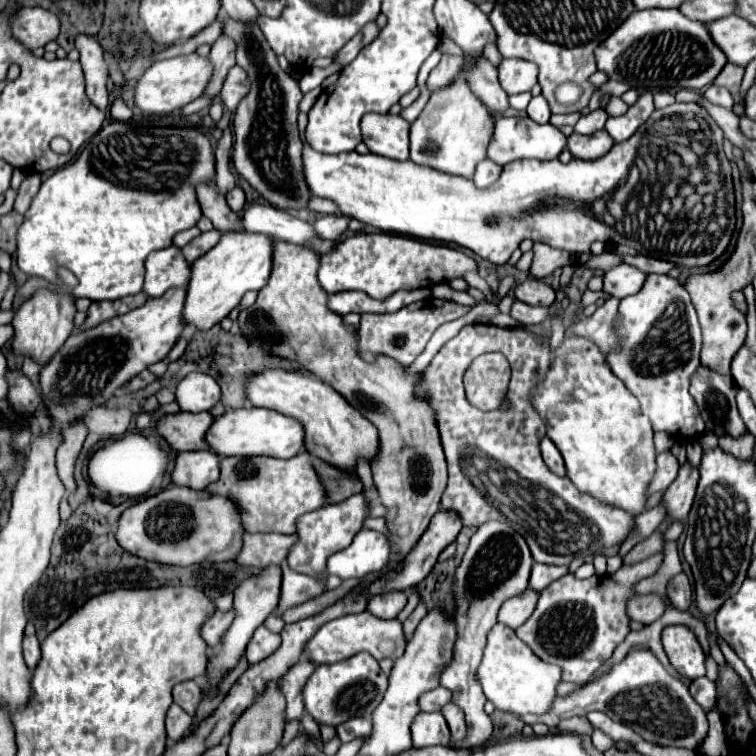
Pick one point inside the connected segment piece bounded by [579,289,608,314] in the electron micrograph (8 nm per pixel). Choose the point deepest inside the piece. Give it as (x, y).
(589, 297)

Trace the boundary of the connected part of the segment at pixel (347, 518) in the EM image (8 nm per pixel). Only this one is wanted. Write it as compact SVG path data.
M364 495L350 497L348 501L342 501L340 505L324 505L312 513L304 513L296 521L298 541L292 545L292 549L288 553L288 567L296 573L324 579L326 577L326 559L332 553L342 551L352 543L354 535L362 529L364 519L366 519Z

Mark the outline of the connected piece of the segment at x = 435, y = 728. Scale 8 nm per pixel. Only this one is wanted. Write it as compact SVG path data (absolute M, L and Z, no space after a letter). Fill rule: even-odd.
M420 713L412 725L412 739L414 747L430 747L430 745L460 747L460 743L452 743L442 713Z

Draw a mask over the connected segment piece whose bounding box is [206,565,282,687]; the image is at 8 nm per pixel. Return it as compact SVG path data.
M268 565L266 569L260 571L260 575L248 577L242 585L238 585L238 589L234 591L234 611L236 611L236 619L230 625L230 629L226 631L222 645L218 649L216 655L210 657L210 665L206 671L206 679L208 685L214 687L230 669L234 669L234 665L238 663L240 655L244 653L252 633L256 631L256 627L260 627L260 623L264 623L264 619L276 609L278 599L280 599L280 581L282 581L282 569L280 565Z

